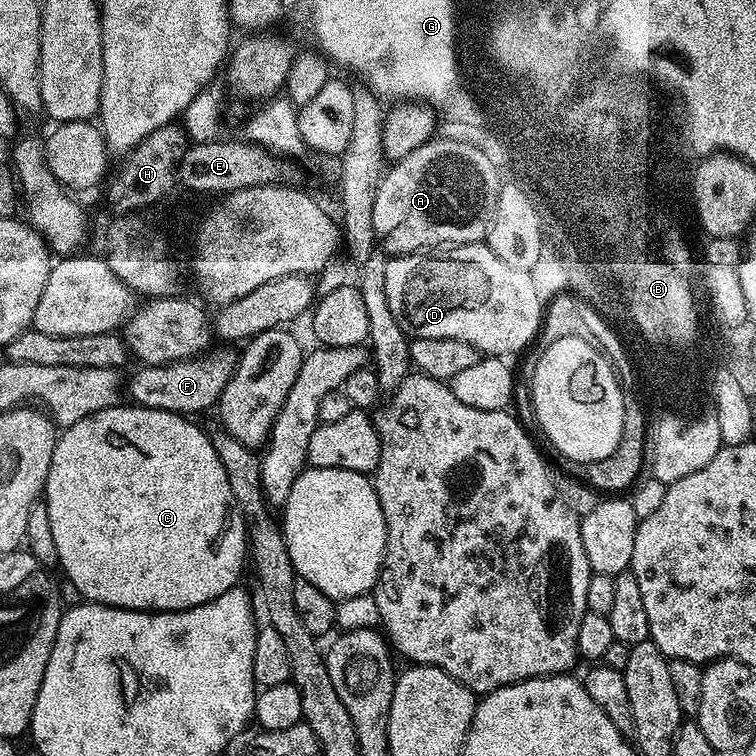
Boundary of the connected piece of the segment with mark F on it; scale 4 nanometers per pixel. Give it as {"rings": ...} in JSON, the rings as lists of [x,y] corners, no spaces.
{"rings":[[[222,346],[218,352],[201,355],[190,360],[175,360],[173,364],[149,364],[137,367],[137,372],[126,380],[126,392],[132,395],[131,403],[141,408],[178,412],[182,416],[195,417],[195,412],[215,409],[220,403],[220,395],[226,390],[232,372],[236,368],[237,357],[232,356],[231,347]]]}

